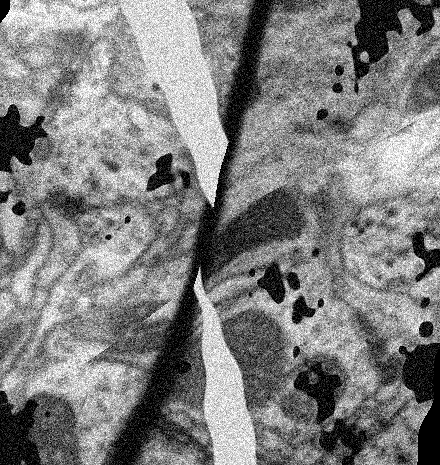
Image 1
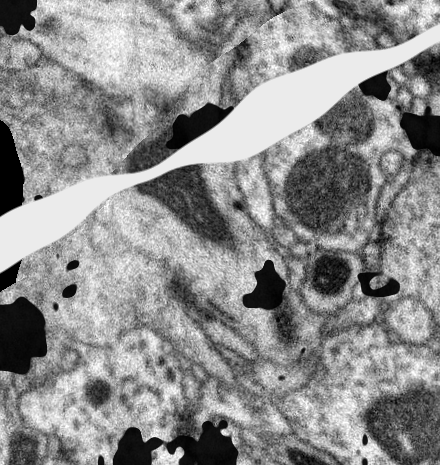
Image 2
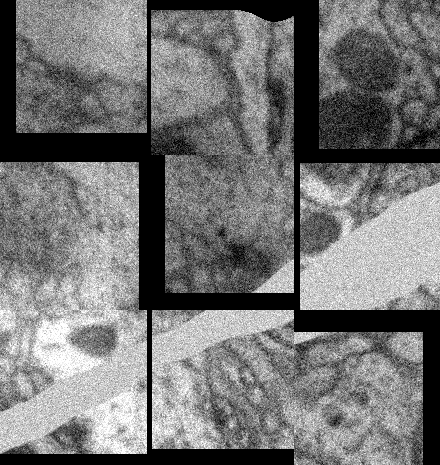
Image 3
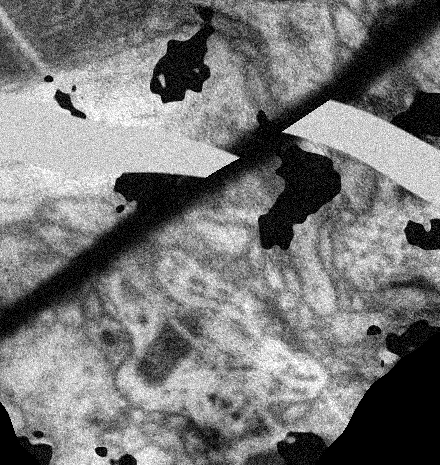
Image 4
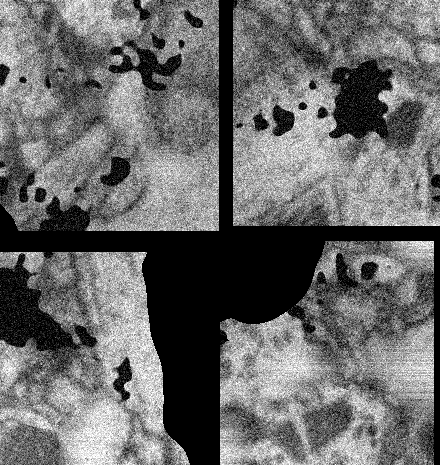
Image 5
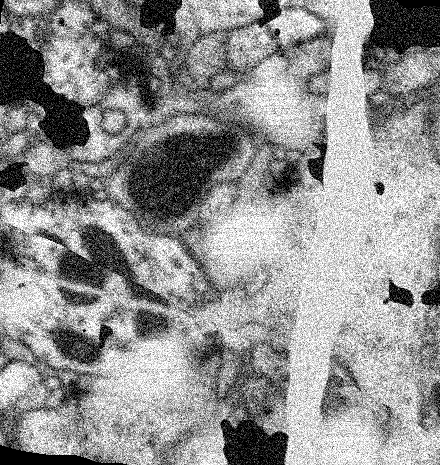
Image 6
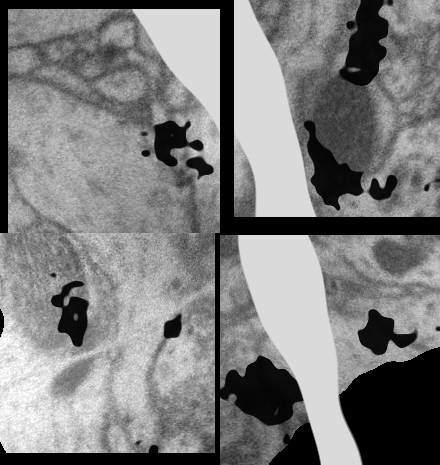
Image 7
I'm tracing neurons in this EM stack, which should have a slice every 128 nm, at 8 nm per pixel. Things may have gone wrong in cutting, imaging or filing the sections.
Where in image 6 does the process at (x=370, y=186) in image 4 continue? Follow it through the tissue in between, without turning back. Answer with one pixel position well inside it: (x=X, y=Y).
(x=205, y=58)

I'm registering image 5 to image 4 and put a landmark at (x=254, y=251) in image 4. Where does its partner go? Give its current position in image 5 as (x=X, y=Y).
(x=405, y=420)

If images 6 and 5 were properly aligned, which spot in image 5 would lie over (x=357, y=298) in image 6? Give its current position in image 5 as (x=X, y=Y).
(x=206, y=148)

